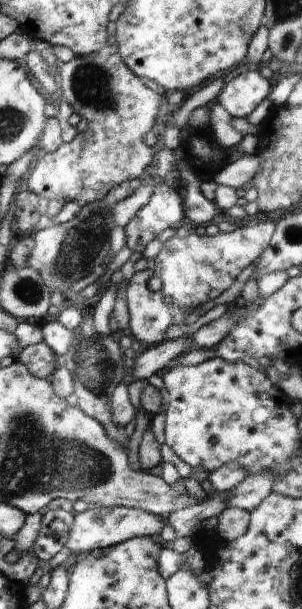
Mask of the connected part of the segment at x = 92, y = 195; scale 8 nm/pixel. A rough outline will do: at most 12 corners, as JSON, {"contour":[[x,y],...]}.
{"contour":[[118,52],[62,65],[58,98],[88,122],[23,188],[103,201],[146,179],[156,90]]}

